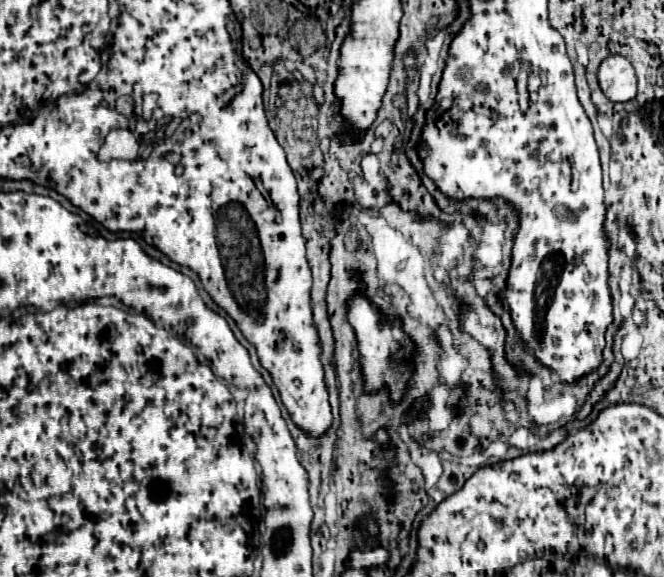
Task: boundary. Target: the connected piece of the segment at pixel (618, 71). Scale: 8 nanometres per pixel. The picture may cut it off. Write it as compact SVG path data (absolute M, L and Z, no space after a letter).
M609 55L597 71L599 87L607 99L615 103L631 101L637 93L637 77L631 61L623 55Z

